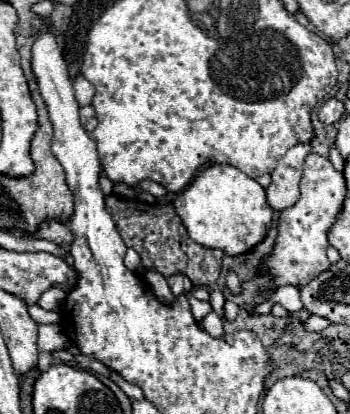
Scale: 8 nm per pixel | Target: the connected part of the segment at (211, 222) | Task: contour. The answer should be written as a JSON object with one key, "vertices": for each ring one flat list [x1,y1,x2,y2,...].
{"vertices":[[232,165,206,167,194,183,174,199,174,207,194,243,208,249,220,249,230,257,250,253,262,243,274,215,274,209,266,201,264,187]]}

